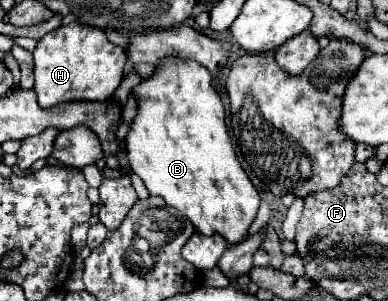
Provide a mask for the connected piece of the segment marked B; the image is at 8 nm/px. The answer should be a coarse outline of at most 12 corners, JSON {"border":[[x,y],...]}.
{"border":[[211,73],[133,87],[133,173],[199,233],[243,241],[259,193]]}

